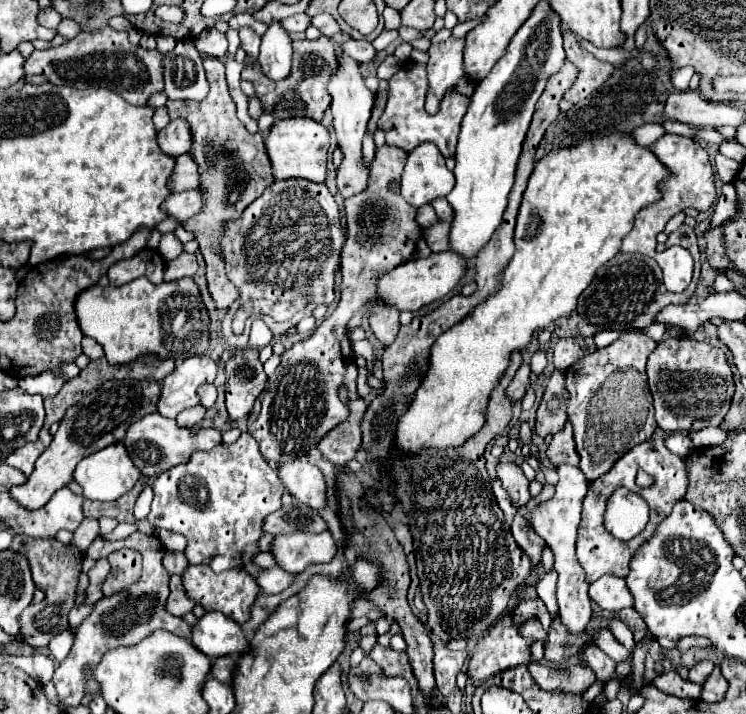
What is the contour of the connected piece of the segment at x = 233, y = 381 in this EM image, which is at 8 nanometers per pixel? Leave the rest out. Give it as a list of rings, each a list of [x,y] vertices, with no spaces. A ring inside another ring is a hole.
[[[244,349],[236,353],[226,363],[226,409],[230,419],[244,417],[244,411],[250,411],[256,397],[264,391],[266,373],[258,361],[258,351]]]

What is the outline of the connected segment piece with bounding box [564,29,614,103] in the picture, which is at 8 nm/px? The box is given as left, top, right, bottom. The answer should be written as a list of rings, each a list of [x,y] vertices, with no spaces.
[[[570,29],[564,33],[564,49],[566,57],[578,67],[578,77],[574,85],[566,91],[564,99],[570,103],[580,103],[584,97],[588,97],[592,91],[596,91],[606,83],[606,79],[614,71],[614,65],[598,61],[592,53],[580,47],[576,35]]]

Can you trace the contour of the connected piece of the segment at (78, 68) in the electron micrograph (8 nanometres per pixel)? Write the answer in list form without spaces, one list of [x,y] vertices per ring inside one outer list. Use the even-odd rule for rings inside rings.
[[[106,27],[94,33],[82,31],[78,37],[60,47],[50,47],[44,51],[36,49],[24,61],[24,75],[40,73],[46,75],[54,85],[68,85],[76,89],[106,87],[132,105],[144,105],[152,93],[164,89],[162,57],[164,53],[160,53],[158,49],[148,51],[138,47],[134,51],[134,45],[128,41],[128,35],[124,31]]]

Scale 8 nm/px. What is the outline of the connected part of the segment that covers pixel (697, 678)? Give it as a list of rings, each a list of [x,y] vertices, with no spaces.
[[[698,661],[692,669],[690,669],[690,675],[688,675],[688,681],[692,681],[692,683],[702,683],[702,681],[706,681],[706,677],[712,673],[712,669],[714,669],[714,663],[712,661]]]

